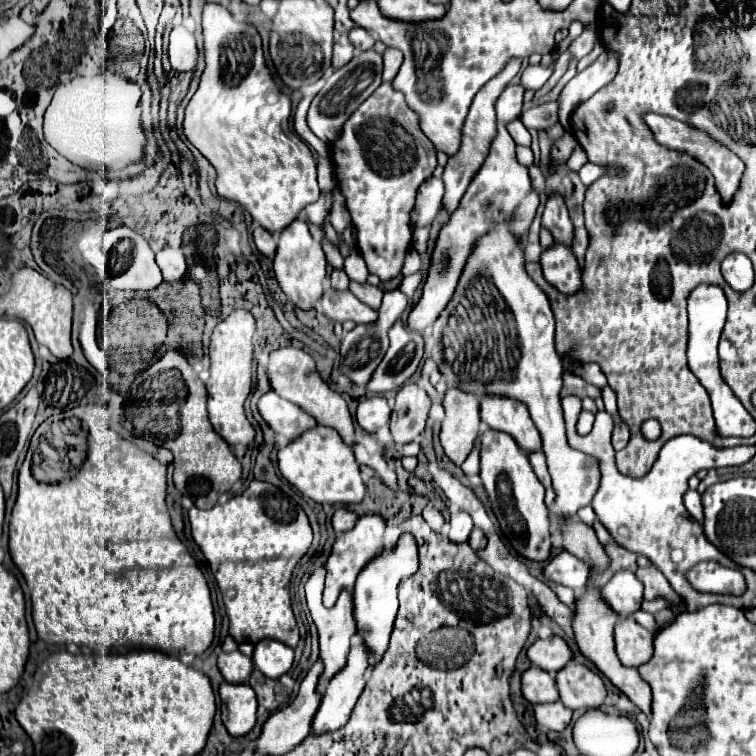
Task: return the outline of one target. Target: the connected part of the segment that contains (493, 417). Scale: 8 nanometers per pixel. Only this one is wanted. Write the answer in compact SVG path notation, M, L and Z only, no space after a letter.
M482 395L480 419L494 431L508 433L524 453L540 449L540 433L528 415L528 407L506 395Z

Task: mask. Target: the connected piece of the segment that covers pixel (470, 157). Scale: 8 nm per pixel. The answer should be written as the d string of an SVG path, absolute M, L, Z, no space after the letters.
M510 59L508 65L504 67L504 71L500 71L500 75L496 75L496 79L490 79L480 91L478 95L474 97L474 103L470 107L470 113L468 113L468 119L464 123L464 135L462 135L462 147L456 155L452 155L444 167L444 185L446 185L446 193L444 193L444 201L442 201L442 207L444 211L448 213L454 213L462 195L466 193L470 181L474 179L474 175L478 173L478 169L482 167L486 155L488 155L488 147L496 135L496 113L494 113L494 101L498 99L500 91L504 91L504 87L510 83L510 79L518 73L520 69L520 59Z

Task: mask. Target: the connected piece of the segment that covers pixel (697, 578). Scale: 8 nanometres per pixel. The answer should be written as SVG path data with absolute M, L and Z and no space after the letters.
M702 561L692 571L688 571L688 583L696 591L710 591L710 593L744 593L746 579L742 571L724 567L716 561Z

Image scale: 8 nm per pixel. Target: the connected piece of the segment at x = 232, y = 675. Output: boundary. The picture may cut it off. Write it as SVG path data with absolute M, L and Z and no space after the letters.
M232 651L218 655L218 669L228 683L246 683L254 665L250 657L242 655L240 651Z

